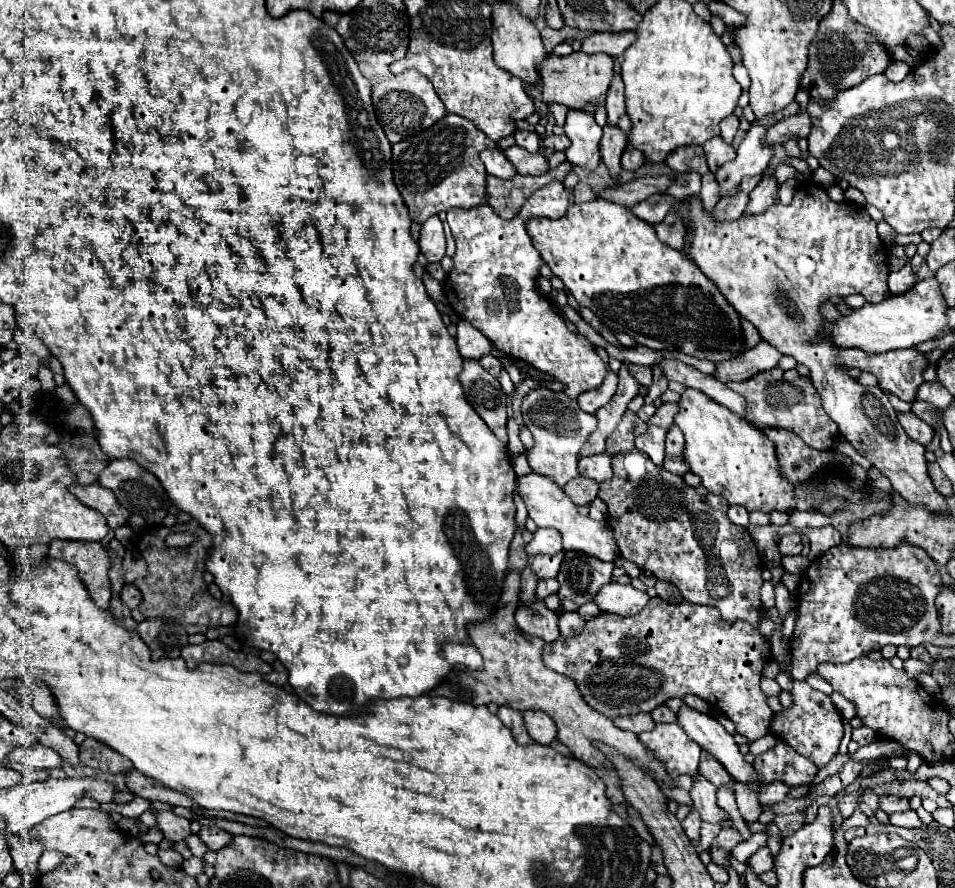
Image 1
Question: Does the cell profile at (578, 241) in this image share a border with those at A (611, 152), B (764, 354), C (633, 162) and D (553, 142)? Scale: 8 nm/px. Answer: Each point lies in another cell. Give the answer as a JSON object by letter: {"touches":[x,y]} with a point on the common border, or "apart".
{"A":"apart","B":{"touches":[730,358]},"C":"apart","D":"apart"}

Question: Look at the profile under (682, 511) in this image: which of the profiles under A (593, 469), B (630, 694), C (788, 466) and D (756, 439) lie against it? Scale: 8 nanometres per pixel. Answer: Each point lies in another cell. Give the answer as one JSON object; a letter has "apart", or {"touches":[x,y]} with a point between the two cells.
{"A":{"touches":[612,471]},"B":{"touches":[721,614]},"C":"apart","D":{"touches":[716,494]}}

